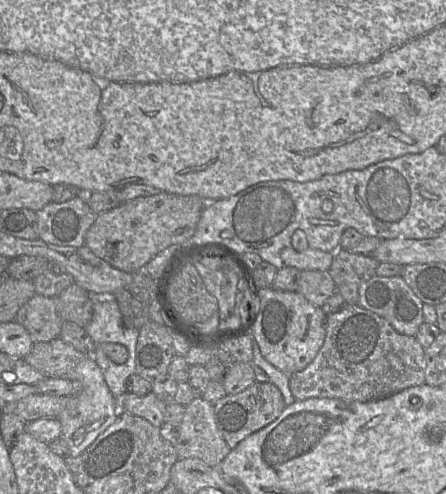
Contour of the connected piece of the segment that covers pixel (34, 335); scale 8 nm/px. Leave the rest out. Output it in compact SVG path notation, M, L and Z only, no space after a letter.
M39 294L21 306L15 321L27 329L34 343L58 338L64 323L57 311L55 297Z

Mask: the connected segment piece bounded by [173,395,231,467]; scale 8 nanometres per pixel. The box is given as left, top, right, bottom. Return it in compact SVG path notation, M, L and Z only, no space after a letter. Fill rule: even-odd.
M200 395L196 396L185 406L183 419L179 425L179 435L173 445L178 459L196 458L210 467L216 467L228 455L229 447L221 436L216 426L214 405Z

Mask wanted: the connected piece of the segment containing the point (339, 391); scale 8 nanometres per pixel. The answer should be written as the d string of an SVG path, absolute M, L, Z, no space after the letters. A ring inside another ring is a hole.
M348 305L326 316L326 336L313 361L289 377L296 401L336 398L371 402L409 387L425 384L425 349L415 336L396 331L392 325L360 305Z

